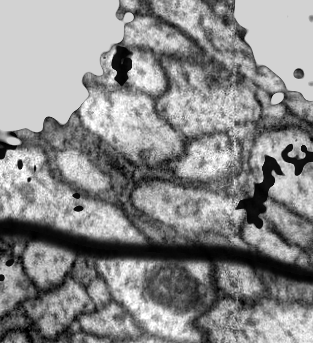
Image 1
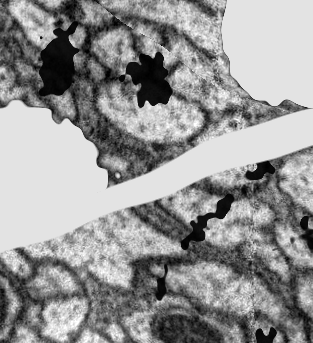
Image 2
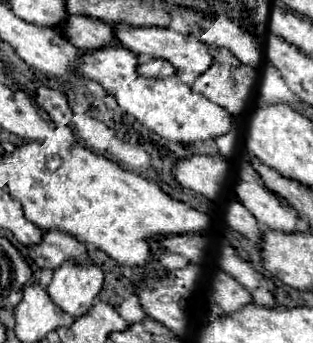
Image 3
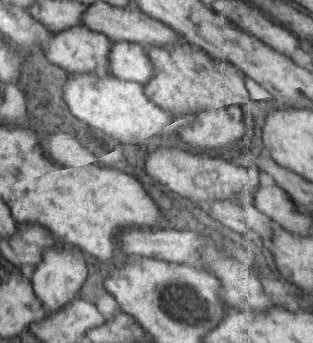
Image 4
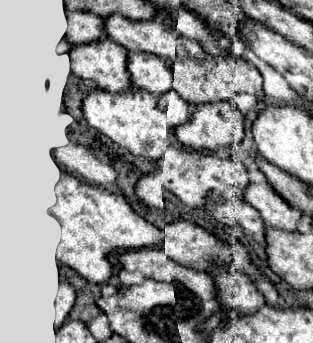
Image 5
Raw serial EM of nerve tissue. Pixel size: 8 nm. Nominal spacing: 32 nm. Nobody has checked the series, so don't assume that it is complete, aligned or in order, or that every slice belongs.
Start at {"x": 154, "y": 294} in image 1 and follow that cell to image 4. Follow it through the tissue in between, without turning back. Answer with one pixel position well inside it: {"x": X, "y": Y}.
{"x": 176, "y": 305}

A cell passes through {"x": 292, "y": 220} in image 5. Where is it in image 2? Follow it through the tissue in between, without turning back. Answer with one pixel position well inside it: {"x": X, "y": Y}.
{"x": 302, "y": 253}

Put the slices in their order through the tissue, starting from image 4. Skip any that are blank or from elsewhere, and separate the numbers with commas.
4, 1, 5, 3, 2

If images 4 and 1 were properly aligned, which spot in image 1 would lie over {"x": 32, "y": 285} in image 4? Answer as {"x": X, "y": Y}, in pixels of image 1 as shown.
{"x": 22, "y": 260}

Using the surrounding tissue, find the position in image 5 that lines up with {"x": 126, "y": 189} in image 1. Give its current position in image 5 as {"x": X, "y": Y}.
{"x": 129, "y": 178}

